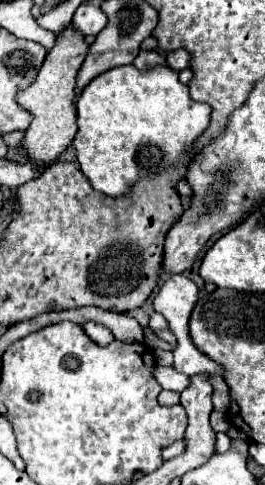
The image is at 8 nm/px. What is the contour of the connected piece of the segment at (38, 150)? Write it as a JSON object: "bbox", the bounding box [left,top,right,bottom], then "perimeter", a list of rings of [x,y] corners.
{"bbox":[16,26,88,166],"perimeter":[[[68,26],[64,32],[56,36],[54,48],[48,52],[44,66],[38,72],[38,78],[22,92],[18,92],[16,100],[22,108],[30,110],[34,114],[32,124],[26,130],[26,138],[22,146],[28,150],[28,156],[38,164],[46,166],[46,162],[60,156],[62,150],[72,142],[76,134],[76,106],[74,106],[74,84],[78,68],[86,56],[88,44],[84,42],[80,32],[74,32],[72,26]]]}

